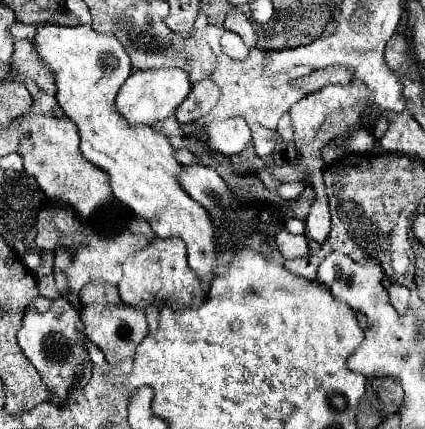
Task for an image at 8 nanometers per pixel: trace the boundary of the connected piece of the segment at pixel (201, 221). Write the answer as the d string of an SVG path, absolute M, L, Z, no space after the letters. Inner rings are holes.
M39 26L37 36L33 38L33 44L37 46L37 52L41 60L51 68L55 74L55 86L57 86L57 102L63 108L63 112L77 122L79 136L81 136L81 152L83 156L99 166L103 172L109 174L109 184L115 194L115 198L131 208L137 216L145 218L153 232L163 238L179 236L187 246L187 258L193 272L199 274L203 284L209 284L213 280L213 266L215 266L215 240L213 240L213 224L209 220L207 210L197 204L177 182L177 174L181 170L181 164L173 156L173 148L169 144L169 138L155 132L151 126L137 124L131 126L117 110L115 110L115 94L123 86L123 82L131 76L131 62L123 46L113 34L99 34L91 26Z

